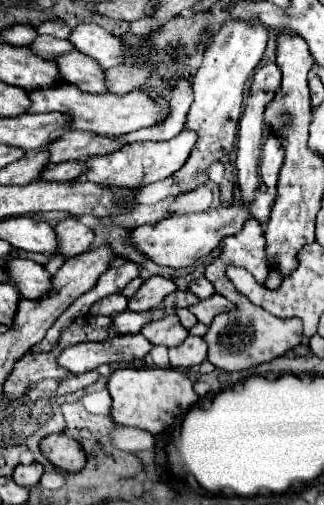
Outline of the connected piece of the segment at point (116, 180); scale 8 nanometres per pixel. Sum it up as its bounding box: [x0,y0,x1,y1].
[74,130,196,188]

